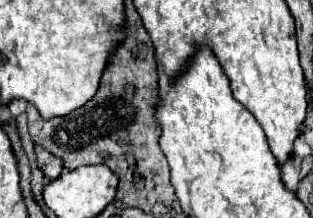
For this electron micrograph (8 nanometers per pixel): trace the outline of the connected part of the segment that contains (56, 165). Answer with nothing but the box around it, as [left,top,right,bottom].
[36,146,62,180]

